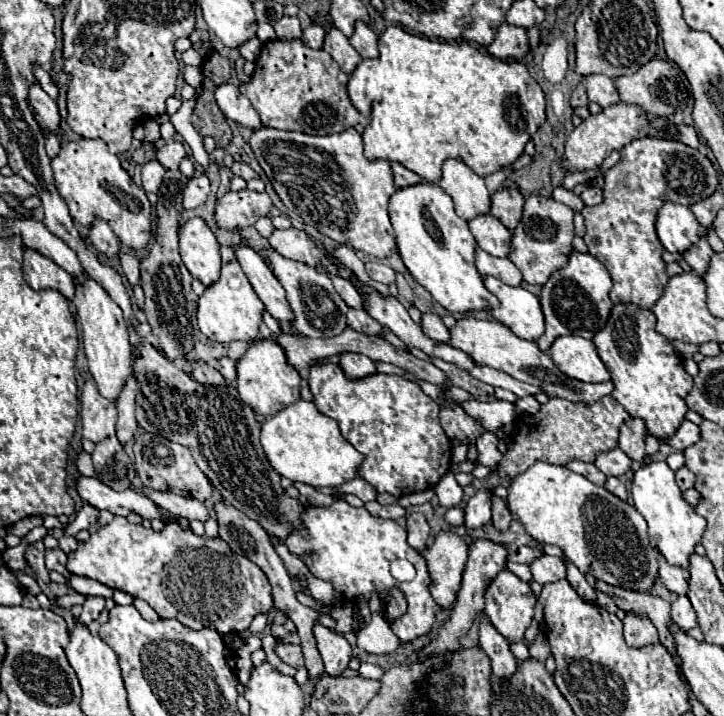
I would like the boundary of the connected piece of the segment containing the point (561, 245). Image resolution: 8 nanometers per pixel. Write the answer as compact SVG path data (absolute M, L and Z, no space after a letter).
M531 195L523 207L523 219L513 231L513 253L509 259L517 265L527 283L545 285L555 271L565 267L569 251L573 251L573 237L573 211L555 199Z

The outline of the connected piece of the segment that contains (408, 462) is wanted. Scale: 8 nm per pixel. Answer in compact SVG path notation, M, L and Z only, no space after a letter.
M325 363L313 365L309 375L309 387L315 395L317 409L339 423L341 435L365 455L359 467L359 477L369 481L379 493L391 493L395 497L409 495L413 491L433 489L437 481L449 471L451 465L451 441L439 425L439 405L427 397L417 383L411 383L397 375L369 375L365 379L349 381L339 365Z

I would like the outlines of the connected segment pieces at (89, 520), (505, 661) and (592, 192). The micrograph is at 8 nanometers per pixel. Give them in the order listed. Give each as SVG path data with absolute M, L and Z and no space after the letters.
M85 503L85 505L81 507L81 511L77 513L75 521L65 527L64 535L74 536L75 533L79 533L81 529L91 529L91 527L97 523L97 519L99 519L99 511L97 511L93 505Z
M481 615L479 621L479 647L491 657L493 677L497 677L497 683L505 683L505 679L517 671L517 661L509 649L509 641L495 631L485 615Z
M587 187L583 193L581 193L581 201L585 205L597 205L603 201L603 191L601 189L595 189L595 187Z

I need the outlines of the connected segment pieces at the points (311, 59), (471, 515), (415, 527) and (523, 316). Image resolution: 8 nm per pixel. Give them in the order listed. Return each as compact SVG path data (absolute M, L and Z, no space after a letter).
M277 39L263 45L261 55L255 61L255 73L251 75L251 81L239 89L261 115L265 127L301 131L307 135L331 135L353 127L361 133L369 125L369 117L363 117L351 105L347 81L349 75L345 75L333 57L323 49L315 51L305 47L299 39Z
M491 489L477 491L465 507L465 529L477 529L491 521Z
M413 513L407 517L407 543L423 553L425 545L427 545L427 537L429 537L429 525L423 517L423 513Z
M483 277L483 279L487 289L501 301L497 309L491 309L491 315L503 325L507 325L517 337L537 341L545 333L545 321L539 299L523 287L505 285L495 277Z

